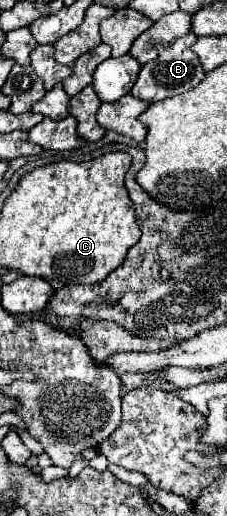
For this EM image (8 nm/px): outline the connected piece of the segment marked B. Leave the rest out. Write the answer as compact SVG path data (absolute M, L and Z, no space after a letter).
M188 33L180 39L176 39L174 43L170 43L168 47L164 47L158 53L158 59L142 65L142 71L138 73L138 81L132 87L132 95L138 97L138 99L144 97L144 101L148 101L148 103L156 103L156 101L162 101L166 97L180 95L180 93L186 93L186 91L194 89L204 79L204 69L200 65L200 59L190 49L196 39L198 37L194 33Z

